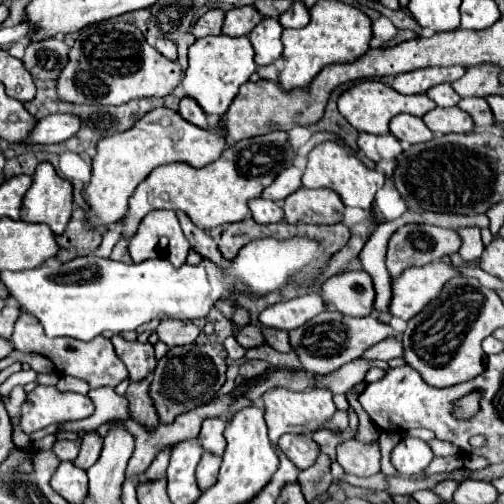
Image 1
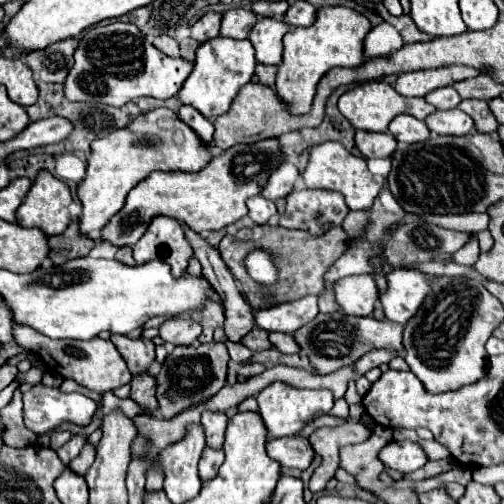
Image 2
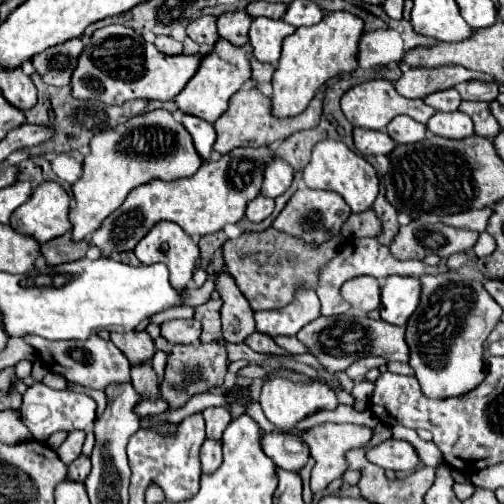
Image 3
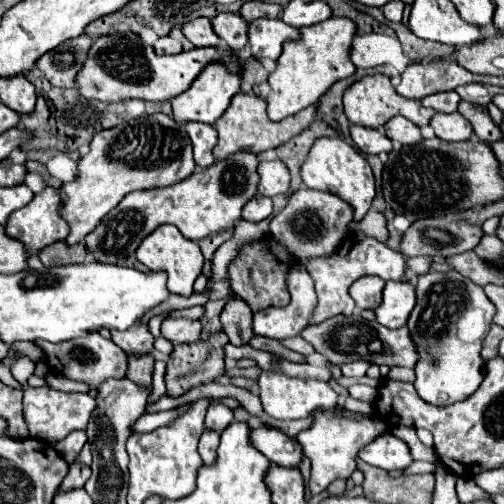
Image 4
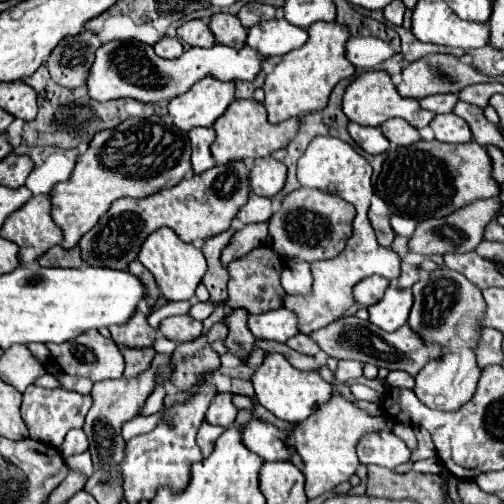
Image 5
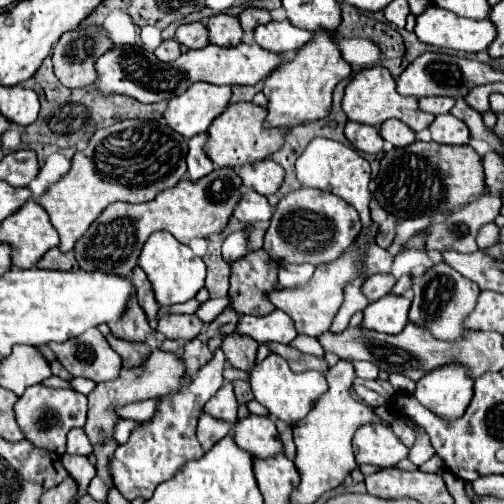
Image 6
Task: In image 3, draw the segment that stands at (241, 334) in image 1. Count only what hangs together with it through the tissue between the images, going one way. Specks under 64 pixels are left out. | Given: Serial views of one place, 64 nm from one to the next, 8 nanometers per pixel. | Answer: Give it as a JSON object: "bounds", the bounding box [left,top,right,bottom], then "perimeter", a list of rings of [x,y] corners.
{"bounds":[244,332,288,354],"perimeter":[[[254,332],[250,334],[244,344],[248,344],[254,352],[264,352],[264,354],[288,354],[284,352],[280,346],[276,346],[276,342],[268,336],[268,334],[262,334],[262,332]]]}

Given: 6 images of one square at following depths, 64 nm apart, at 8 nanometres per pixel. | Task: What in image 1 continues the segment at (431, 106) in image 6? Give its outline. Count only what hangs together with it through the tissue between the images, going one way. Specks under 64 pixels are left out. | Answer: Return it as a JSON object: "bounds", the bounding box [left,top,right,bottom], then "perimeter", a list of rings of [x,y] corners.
{"bounds":[426,82,460,106],"perimeter":[[[442,82],[442,84],[436,84],[432,86],[428,92],[426,92],[438,106],[456,106],[460,102],[460,96],[454,92],[454,88],[448,84],[448,82]]]}

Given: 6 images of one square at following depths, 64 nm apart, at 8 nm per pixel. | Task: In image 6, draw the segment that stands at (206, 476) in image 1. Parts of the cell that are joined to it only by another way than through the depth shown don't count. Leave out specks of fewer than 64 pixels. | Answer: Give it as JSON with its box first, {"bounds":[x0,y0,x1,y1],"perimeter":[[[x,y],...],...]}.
{"bounds":[198,414,230,452],"perimeter":[[[202,414],[198,420],[198,442],[204,448],[204,452],[208,452],[222,436],[226,436],[230,432],[230,424],[212,420],[208,414]]]}

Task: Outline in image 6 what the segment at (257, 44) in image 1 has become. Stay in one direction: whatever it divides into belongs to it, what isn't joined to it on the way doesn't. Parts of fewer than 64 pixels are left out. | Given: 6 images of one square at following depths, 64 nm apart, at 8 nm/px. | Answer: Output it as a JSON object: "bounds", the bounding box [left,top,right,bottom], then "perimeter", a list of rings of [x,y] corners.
{"bounds":[252,20,312,54],"perimeter":[[[272,20],[268,24],[260,24],[252,34],[252,40],[258,46],[262,46],[264,50],[274,52],[274,54],[296,52],[310,38],[312,38],[310,30],[300,30],[300,28],[292,26],[288,20],[284,20],[284,22],[274,22]]]}

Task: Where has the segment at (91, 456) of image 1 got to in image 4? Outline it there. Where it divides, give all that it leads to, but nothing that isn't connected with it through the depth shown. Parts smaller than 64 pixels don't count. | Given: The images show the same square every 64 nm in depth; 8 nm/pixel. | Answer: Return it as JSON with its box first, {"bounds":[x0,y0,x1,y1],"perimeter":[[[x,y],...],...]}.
{"bounds":[60,462,90,490],"perimeter":[[[74,462],[70,464],[70,470],[66,474],[66,478],[60,484],[60,490],[70,490],[70,488],[80,488],[86,484],[86,480],[90,478],[90,466]]]}

